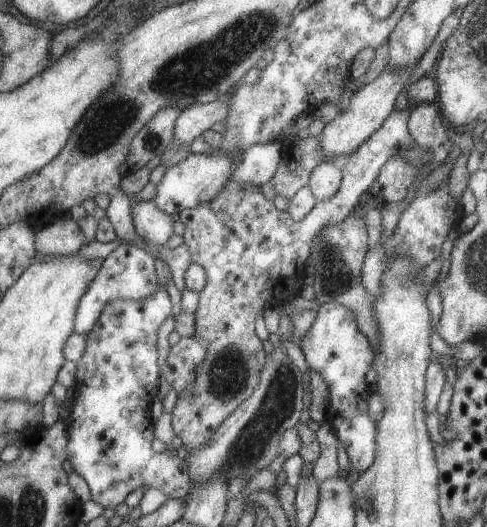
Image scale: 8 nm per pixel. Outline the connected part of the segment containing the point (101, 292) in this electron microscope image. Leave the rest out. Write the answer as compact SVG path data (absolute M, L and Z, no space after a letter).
M129 242L120 243L107 257L102 259L99 270L94 272L86 292L76 307L73 332L86 335L96 324L104 304L111 300L142 300L156 292L157 278L154 268L154 257L140 247Z

